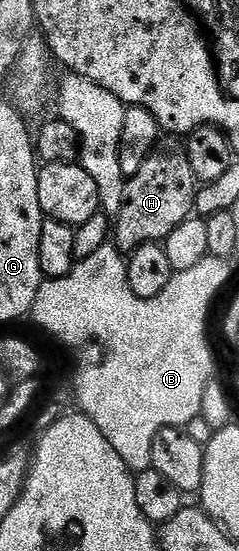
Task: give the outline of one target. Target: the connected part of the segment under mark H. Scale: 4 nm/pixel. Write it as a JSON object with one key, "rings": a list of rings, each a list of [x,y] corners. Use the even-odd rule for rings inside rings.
{"rings":[[[178,140],[168,141],[171,141],[168,145],[160,144],[151,152],[137,175],[127,178],[123,202],[113,221],[113,244],[124,255],[130,255],[142,245],[166,241],[167,236],[195,212],[195,192],[201,183],[193,175],[186,148],[175,142]]]}

